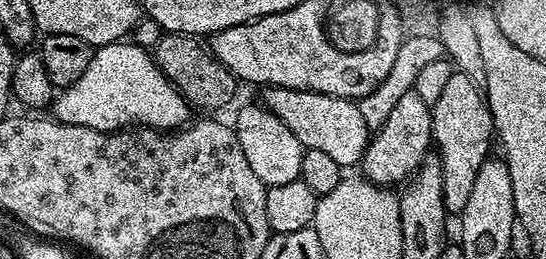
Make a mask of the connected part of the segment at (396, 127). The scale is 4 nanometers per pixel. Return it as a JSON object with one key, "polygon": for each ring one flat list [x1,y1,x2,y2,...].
{"polygon":[[403,93,392,103,383,126,374,130,371,140,367,143,367,150,361,162,362,176,375,185,402,186,411,174,419,170,419,164,428,156,432,145,429,101,419,93]]}

